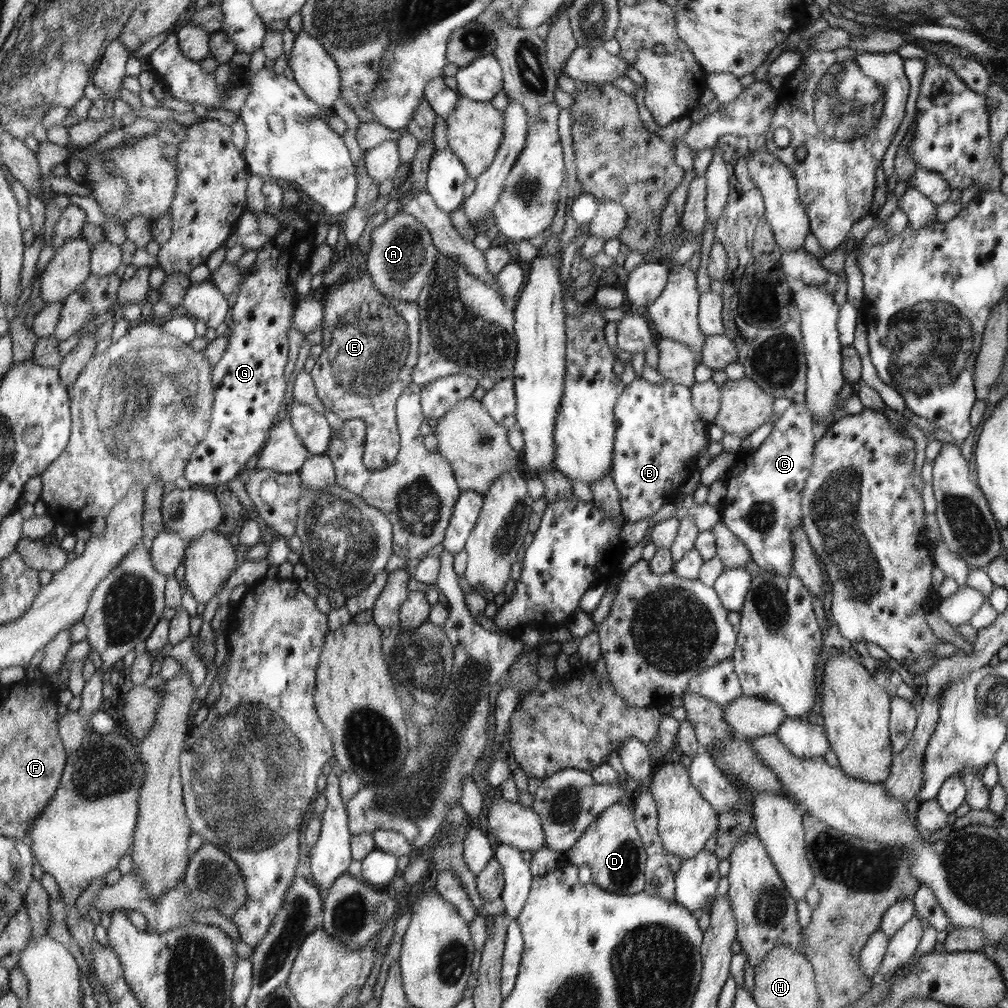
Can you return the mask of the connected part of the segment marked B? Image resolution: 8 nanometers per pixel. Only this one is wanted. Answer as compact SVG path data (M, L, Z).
M638 378L634 379L632 383L628 384L624 388L624 396L620 395L620 404L616 404L616 416L615 420L620 420L620 432L615 432L615 441L616 441L616 464L612 464L611 474L614 485L618 490L620 496L621 512L626 519L626 522L635 523L640 520L648 518L648 516L654 516L664 504L670 504L674 502L672 496L676 496L682 486L686 485L688 478L690 476L695 476L698 472L698 460L701 455L704 446L708 444L707 438L707 428L709 426L706 421L699 416L699 413L695 411L694 403L692 401L692 392L691 387L688 385L672 384L671 382L666 382L663 384L651 384L645 379Z

